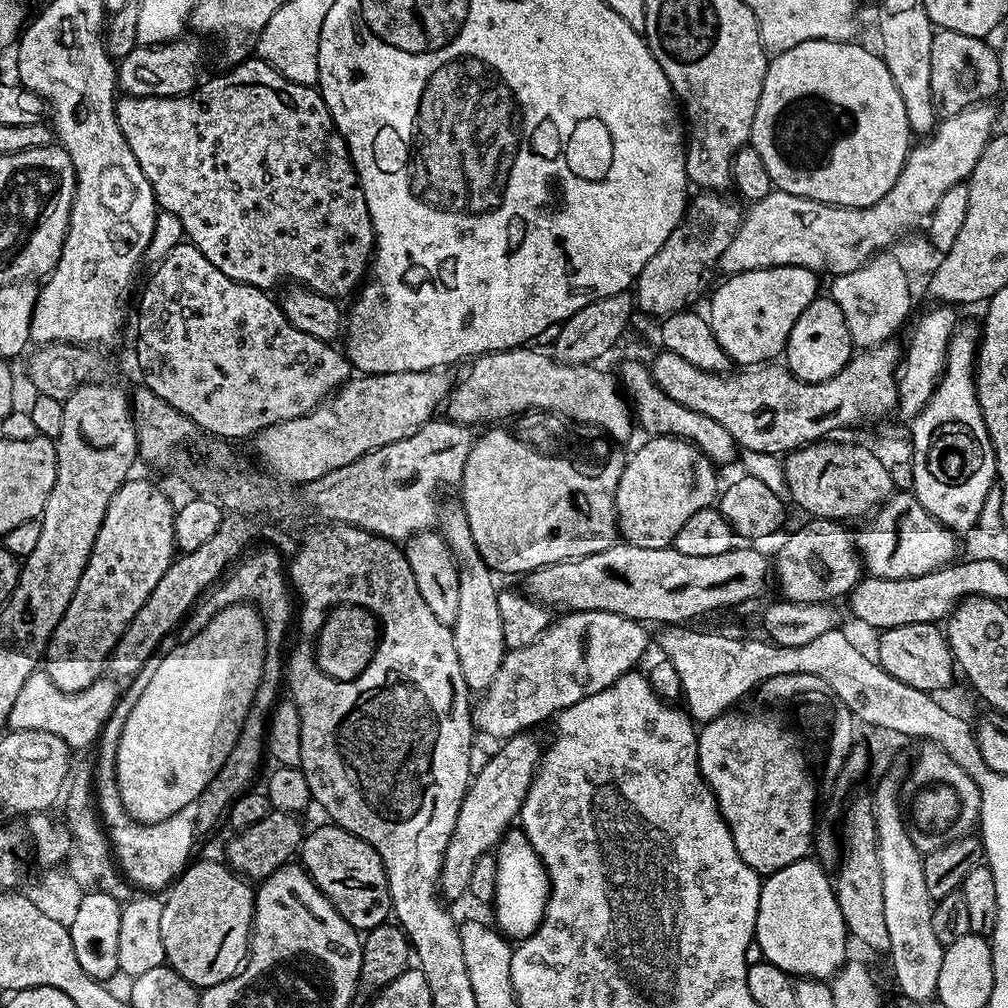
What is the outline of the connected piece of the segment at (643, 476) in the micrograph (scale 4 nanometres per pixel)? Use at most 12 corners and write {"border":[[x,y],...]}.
{"border":[[654,436],[624,460],[616,526],[666,548],[717,499],[689,440]]}

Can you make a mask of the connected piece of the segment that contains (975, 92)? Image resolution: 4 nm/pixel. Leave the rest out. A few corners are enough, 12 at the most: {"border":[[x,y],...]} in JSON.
{"border":[[937,31],[930,90],[941,117],[1001,91],[997,49]]}

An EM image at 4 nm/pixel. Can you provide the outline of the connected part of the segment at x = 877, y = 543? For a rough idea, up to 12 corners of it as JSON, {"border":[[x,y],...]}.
{"border":[[893,491],[854,536],[869,576],[957,559],[957,533]]}

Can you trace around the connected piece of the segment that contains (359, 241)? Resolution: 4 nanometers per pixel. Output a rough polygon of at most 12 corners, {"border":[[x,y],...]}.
{"border":[[249,58],[116,121],[226,278],[351,297],[370,210],[315,87]]}

